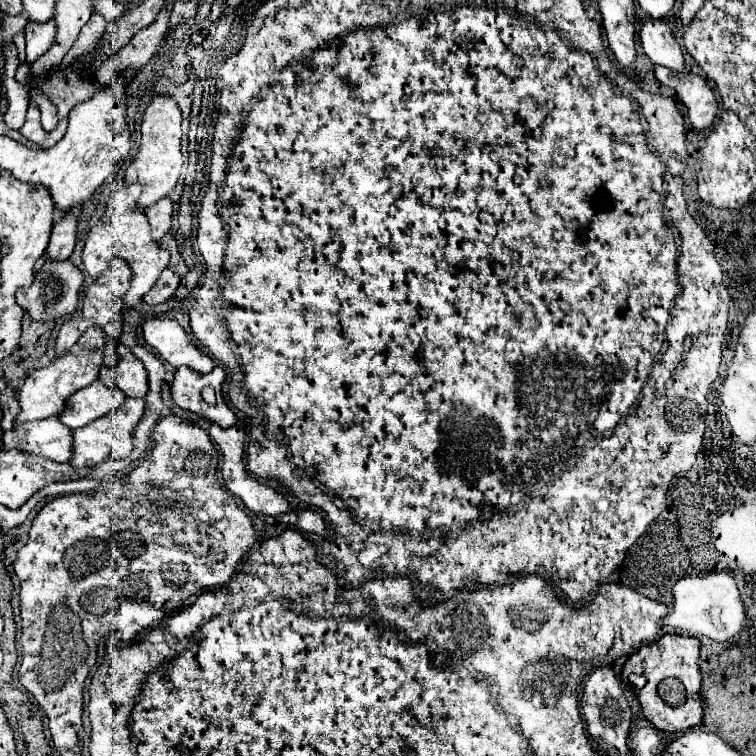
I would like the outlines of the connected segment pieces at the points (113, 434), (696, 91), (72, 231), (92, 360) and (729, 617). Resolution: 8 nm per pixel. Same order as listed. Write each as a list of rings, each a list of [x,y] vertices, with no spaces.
[[[127,399],[125,407],[119,409],[117,413],[105,415],[103,419],[97,419],[95,423],[89,423],[87,427],[81,427],[79,431],[73,431],[75,451],[73,451],[71,465],[75,465],[75,467],[95,467],[101,461],[109,459],[109,455],[117,449],[117,445],[123,445],[123,449],[127,453],[131,453],[131,449],[133,449],[133,431],[139,425],[143,413],[145,413],[145,399]]]
[[[655,67],[655,77],[675,91],[677,99],[687,107],[689,121],[695,129],[709,129],[717,115],[717,99],[707,81],[689,71],[675,73],[665,67]]]
[[[73,211],[63,213],[63,217],[53,225],[51,241],[45,251],[49,259],[67,259],[75,249],[75,235],[77,235],[77,217]]]
[[[99,327],[87,329],[79,337],[75,347],[71,347],[67,357],[57,357],[47,367],[35,369],[29,377],[25,377],[25,381],[23,381],[23,385],[19,387],[19,393],[17,393],[21,413],[17,415],[15,425],[21,425],[21,423],[33,421],[33,419],[45,419],[45,417],[61,415],[63,409],[65,409],[67,399],[75,391],[79,391],[81,387],[85,387],[89,383],[93,383],[99,377],[99,369],[101,369],[101,355],[99,355],[99,351],[104,347],[105,342],[103,344],[103,341],[106,340],[105,333],[99,331]]]
[[[707,573],[697,577],[683,577],[673,587],[673,611],[663,619],[665,625],[673,627],[681,635],[709,637],[715,641],[729,641],[739,635],[747,625],[745,603],[729,573]]]

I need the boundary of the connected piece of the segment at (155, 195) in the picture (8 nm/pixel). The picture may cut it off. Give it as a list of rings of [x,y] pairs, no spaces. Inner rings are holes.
[[[153,97],[141,121],[141,147],[133,163],[125,171],[125,185],[141,185],[143,193],[137,201],[137,209],[145,211],[159,199],[169,197],[177,185],[181,171],[181,111],[177,103],[167,97]]]

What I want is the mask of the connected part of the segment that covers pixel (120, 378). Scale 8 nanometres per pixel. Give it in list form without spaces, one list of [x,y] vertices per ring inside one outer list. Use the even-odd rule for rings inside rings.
[[[125,353],[117,367],[115,367],[115,385],[125,391],[127,397],[145,397],[149,391],[149,381],[147,381],[147,371],[135,355]]]

